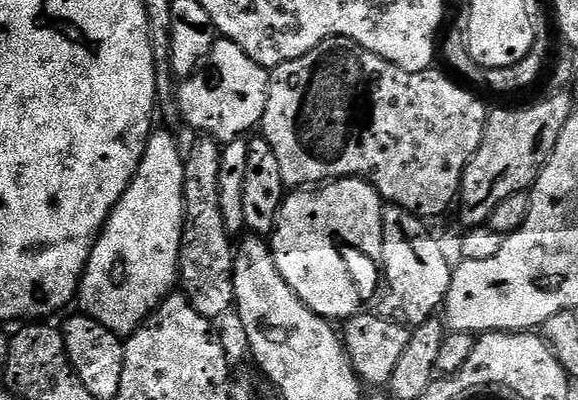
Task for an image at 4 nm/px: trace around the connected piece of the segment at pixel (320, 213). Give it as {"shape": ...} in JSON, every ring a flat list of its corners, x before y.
{"shape":[[345,177,318,187,303,187,284,196,277,227,269,238,269,244,277,263,277,271,281,271,281,279,289,283,305,307,328,319,356,317,368,308,367,301,359,294,359,285,347,266,347,252,352,249,367,261,378,262,382,258,384,208,385,202,379,192,369,182,358,177]]}

